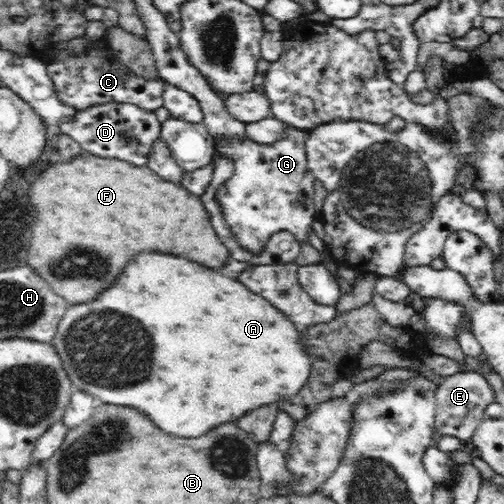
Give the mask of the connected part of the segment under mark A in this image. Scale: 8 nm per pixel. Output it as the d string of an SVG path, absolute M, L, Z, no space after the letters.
M142 252L134 256L134 260L126 264L118 280L110 288L100 292L96 300L86 302L86 304L70 305L60 319L57 332L52 344L62 358L62 364L75 390L91 394L99 404L132 406L140 410L142 414L146 414L166 434L174 434L182 438L196 438L200 434L206 434L218 424L244 416L248 410L254 410L262 404L280 402L282 400L280 396L296 394L306 384L312 361L298 342L298 330L292 326L292 322L288 322L288 318L284 318L278 310L274 310L270 302L264 302L264 298L260 298L258 294L252 294L240 282L234 282L222 274L216 274L210 268L204 268L180 256L158 254L158 252Z

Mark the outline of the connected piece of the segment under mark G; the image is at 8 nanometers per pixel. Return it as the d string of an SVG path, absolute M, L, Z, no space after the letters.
M292 127L287 137L274 144L260 144L248 139L236 141L235 144L220 144L219 150L230 154L235 159L235 171L224 184L216 188L216 204L220 205L220 212L224 225L228 225L229 233L233 235L241 250L246 254L260 256L267 249L268 242L281 231L295 235L299 242L305 243L309 238L309 231L316 212L314 208L314 186L318 182L314 173L308 168L305 140L308 133L302 129Z

